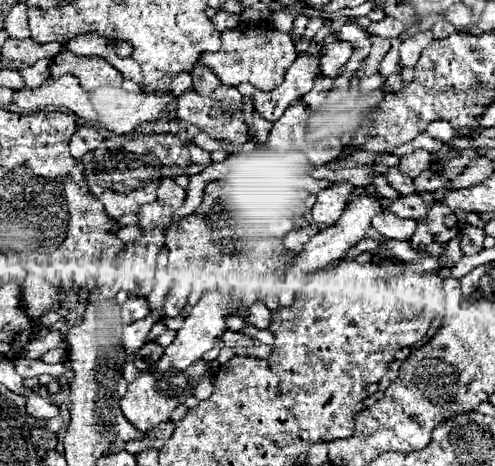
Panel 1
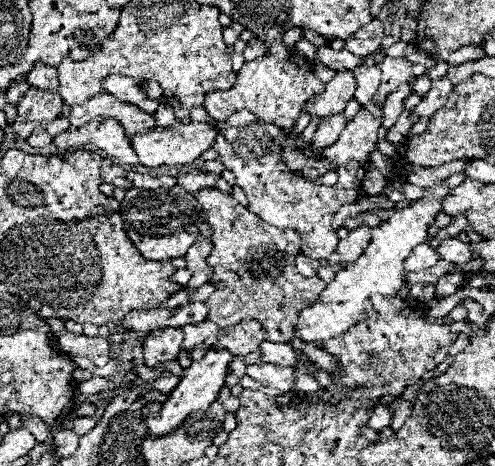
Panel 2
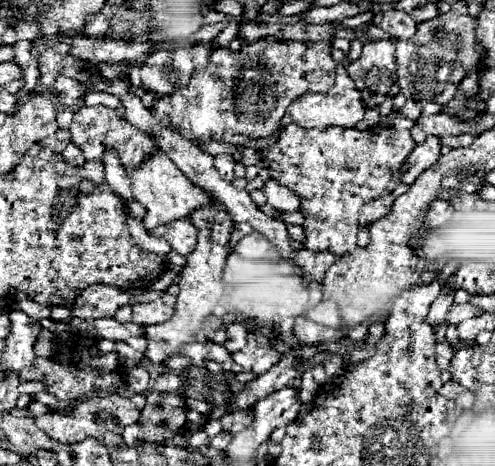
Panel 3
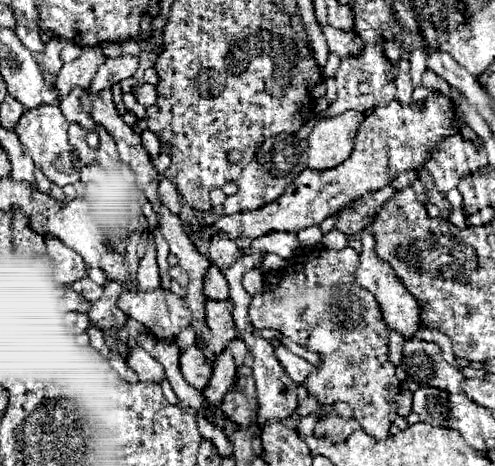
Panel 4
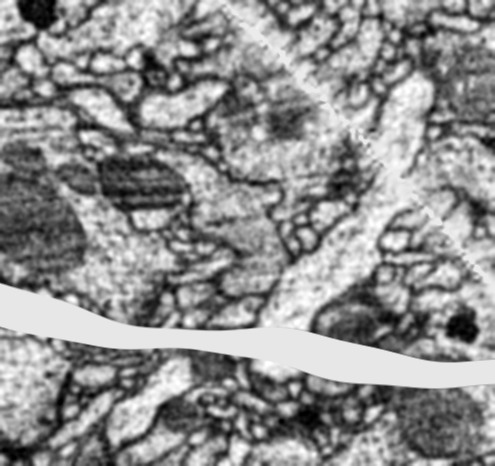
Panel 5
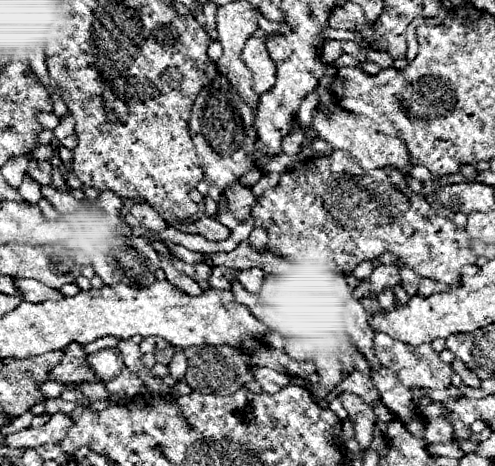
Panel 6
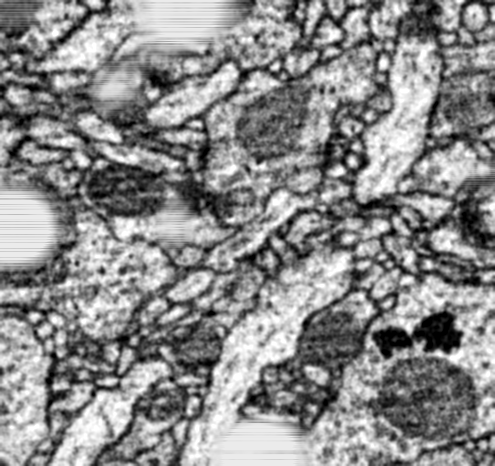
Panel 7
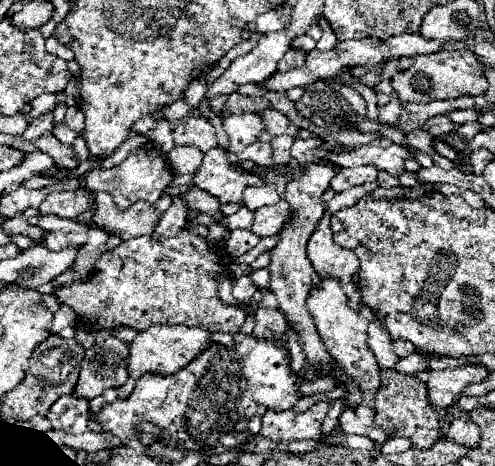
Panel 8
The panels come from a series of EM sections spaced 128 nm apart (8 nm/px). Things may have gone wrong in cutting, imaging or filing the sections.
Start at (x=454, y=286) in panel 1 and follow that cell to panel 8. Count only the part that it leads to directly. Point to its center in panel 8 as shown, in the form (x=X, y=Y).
(x=200, y=200)

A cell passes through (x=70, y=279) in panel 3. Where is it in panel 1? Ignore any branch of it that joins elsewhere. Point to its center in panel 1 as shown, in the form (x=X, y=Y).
(x=21, y=187)

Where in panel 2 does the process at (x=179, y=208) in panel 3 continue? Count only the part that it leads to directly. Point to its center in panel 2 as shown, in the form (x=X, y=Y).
(x=108, y=136)

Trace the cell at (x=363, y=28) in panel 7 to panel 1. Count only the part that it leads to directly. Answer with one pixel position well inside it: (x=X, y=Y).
(x=333, y=56)

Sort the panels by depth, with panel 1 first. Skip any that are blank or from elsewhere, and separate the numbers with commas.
1, 2, 5, 7, 6, 4, 8, 3

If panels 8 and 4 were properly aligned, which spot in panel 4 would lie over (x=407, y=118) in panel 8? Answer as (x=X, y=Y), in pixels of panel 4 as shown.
(x=96, y=165)

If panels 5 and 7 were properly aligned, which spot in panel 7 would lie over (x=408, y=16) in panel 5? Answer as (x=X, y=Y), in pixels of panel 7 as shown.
(x=401, y=34)

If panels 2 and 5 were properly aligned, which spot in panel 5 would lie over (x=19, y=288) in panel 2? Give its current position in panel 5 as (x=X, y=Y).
(x=1, y=249)

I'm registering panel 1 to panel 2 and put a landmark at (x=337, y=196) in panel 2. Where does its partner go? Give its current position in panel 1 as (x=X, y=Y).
(x=307, y=159)

